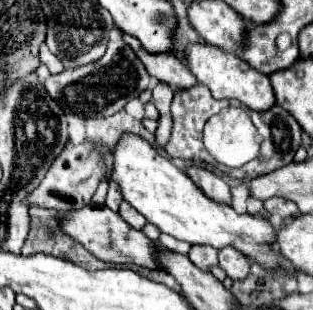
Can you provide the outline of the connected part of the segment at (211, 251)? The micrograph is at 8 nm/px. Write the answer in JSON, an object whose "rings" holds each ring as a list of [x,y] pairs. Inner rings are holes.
{"rings":[[[193,245],[189,251],[189,259],[203,271],[209,271],[213,265],[219,265],[219,249],[209,245]]]}

